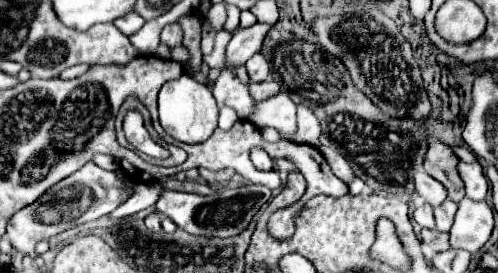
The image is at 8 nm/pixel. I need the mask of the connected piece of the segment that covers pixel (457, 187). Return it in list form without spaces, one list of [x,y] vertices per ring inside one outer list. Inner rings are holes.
[[[431,140],[429,150],[425,154],[425,172],[429,176],[433,176],[435,180],[439,180],[445,188],[447,188],[447,196],[453,202],[459,202],[465,198],[465,188],[463,188],[463,180],[459,176],[459,158],[455,156],[451,146],[445,146],[443,142]]]

